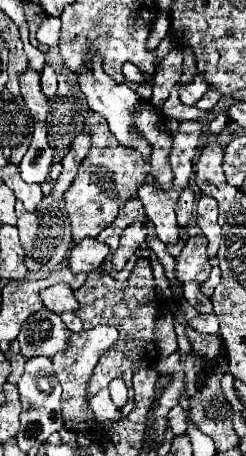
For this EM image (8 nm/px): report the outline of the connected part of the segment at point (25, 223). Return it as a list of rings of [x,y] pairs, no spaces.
[[[84,130],[74,138],[72,148],[64,156],[64,160],[62,160],[64,170],[62,170],[60,178],[56,180],[56,184],[52,188],[52,194],[42,200],[42,204],[40,204],[40,208],[36,212],[28,212],[28,210],[24,210],[24,206],[20,202],[16,202],[16,216],[18,216],[16,228],[20,232],[20,242],[22,242],[22,248],[26,252],[24,260],[26,260],[28,270],[42,270],[42,268],[58,266],[64,260],[64,256],[66,256],[66,252],[68,252],[68,248],[72,244],[70,224],[68,224],[68,216],[64,212],[64,192],[72,184],[72,180],[74,180],[74,176],[76,176],[76,172],[80,168],[80,162],[88,154],[88,148],[90,148],[90,134]]]

